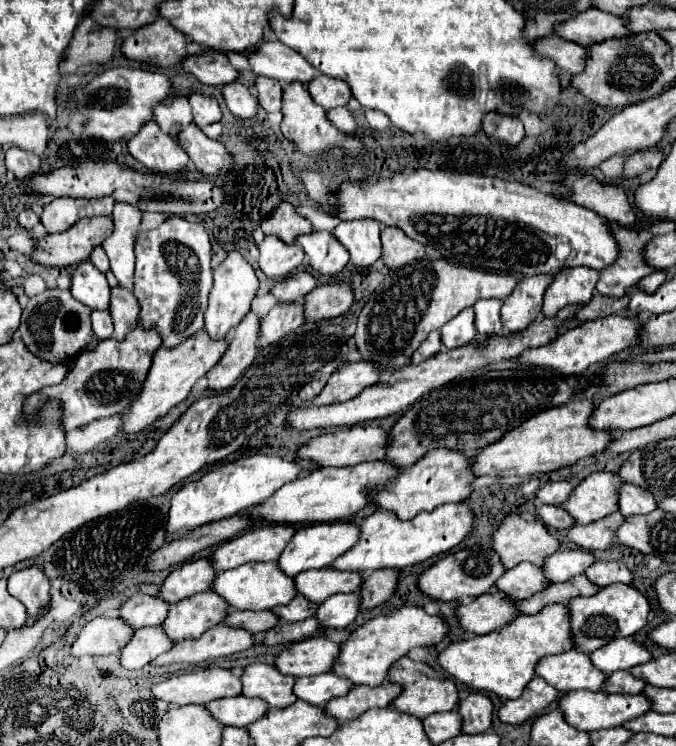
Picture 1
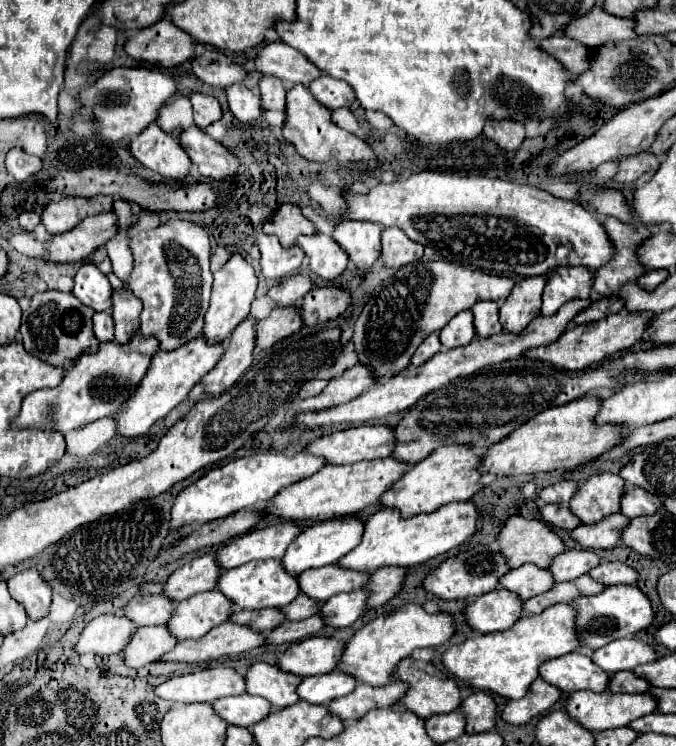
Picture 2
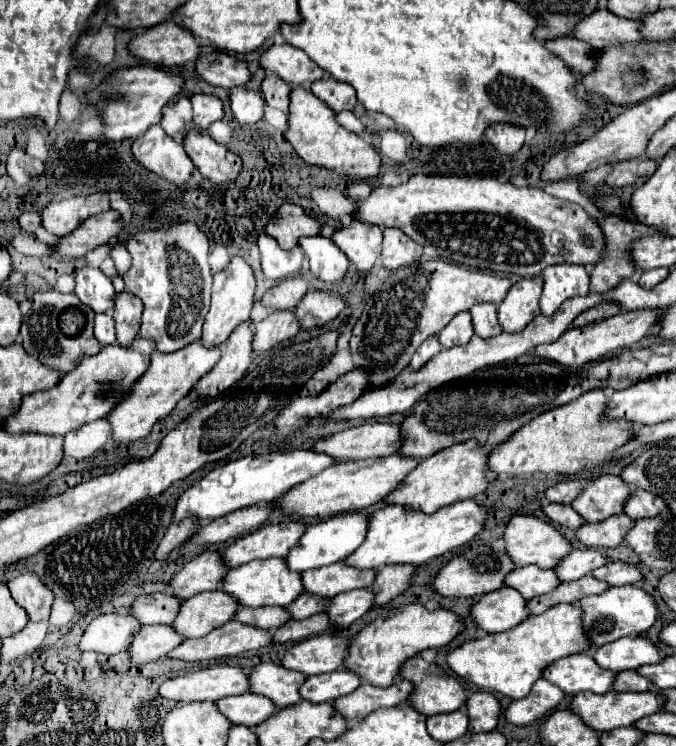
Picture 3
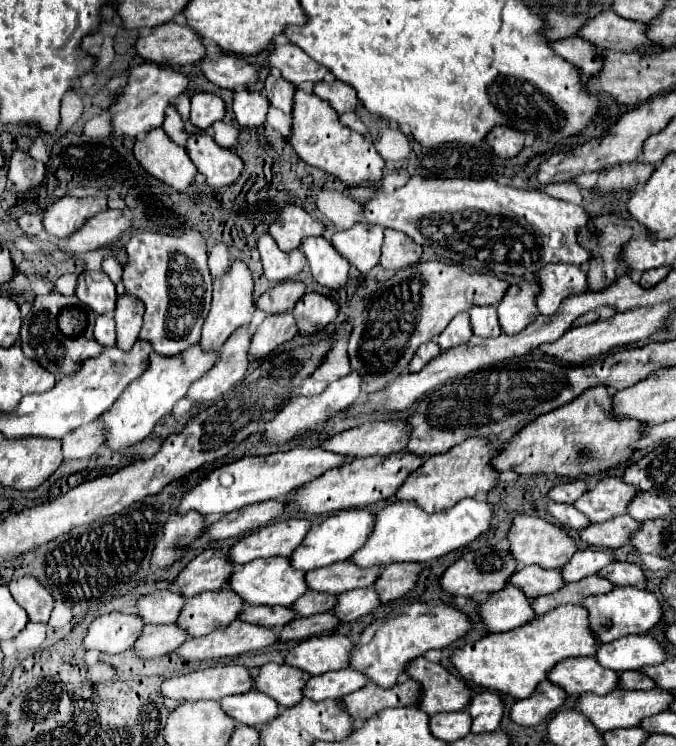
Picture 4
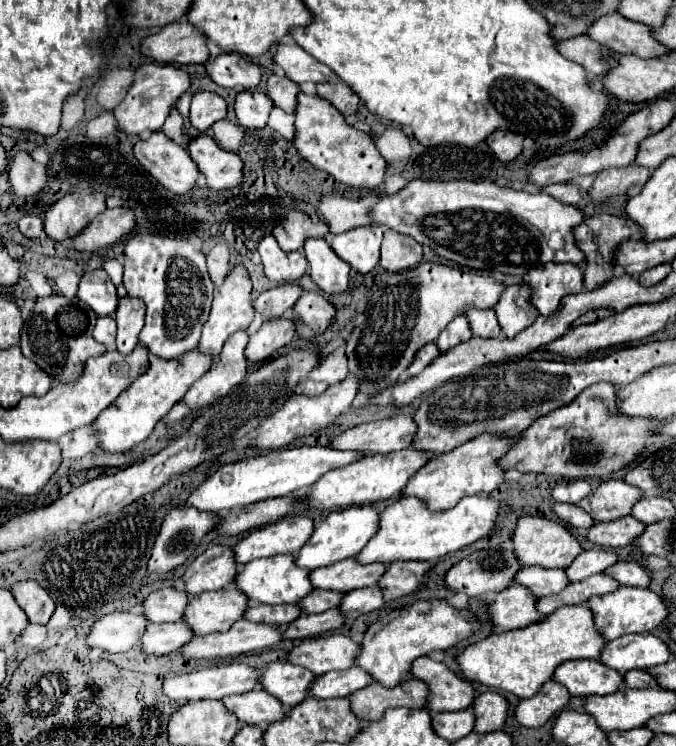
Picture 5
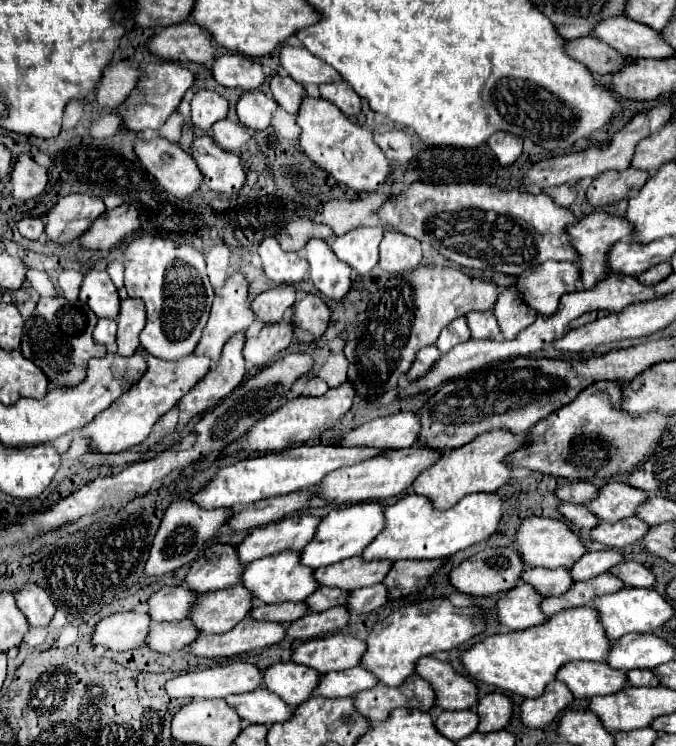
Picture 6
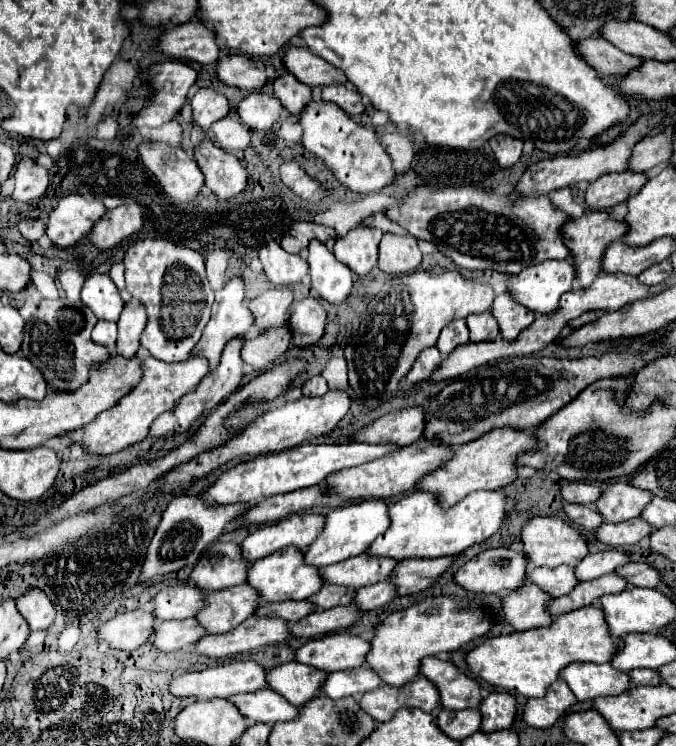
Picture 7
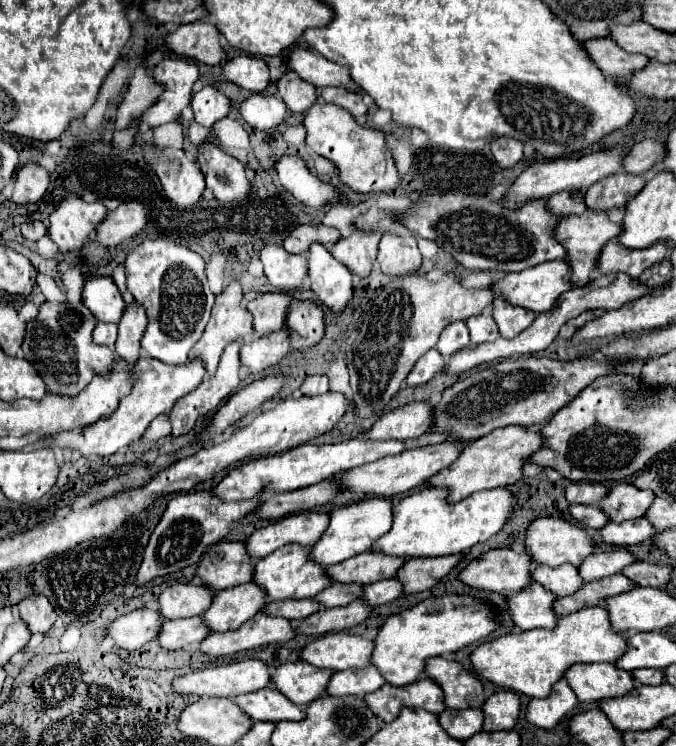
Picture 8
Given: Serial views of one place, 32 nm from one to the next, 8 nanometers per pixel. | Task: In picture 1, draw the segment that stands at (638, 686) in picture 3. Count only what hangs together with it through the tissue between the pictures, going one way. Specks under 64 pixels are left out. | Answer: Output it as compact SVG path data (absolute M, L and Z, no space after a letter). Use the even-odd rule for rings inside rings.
M612 672L604 682L604 690L610 694L640 694L642 688L644 682L634 678L630 672Z

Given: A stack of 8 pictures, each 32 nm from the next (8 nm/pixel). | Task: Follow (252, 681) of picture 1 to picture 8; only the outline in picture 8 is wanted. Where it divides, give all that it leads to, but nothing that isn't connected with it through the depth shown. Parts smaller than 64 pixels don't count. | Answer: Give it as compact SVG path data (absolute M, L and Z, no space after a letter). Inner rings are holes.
M286 662L274 670L272 684L290 702L298 706L306 706L324 692L324 684L328 684L328 676L332 676L332 672L322 668L318 670L304 662Z

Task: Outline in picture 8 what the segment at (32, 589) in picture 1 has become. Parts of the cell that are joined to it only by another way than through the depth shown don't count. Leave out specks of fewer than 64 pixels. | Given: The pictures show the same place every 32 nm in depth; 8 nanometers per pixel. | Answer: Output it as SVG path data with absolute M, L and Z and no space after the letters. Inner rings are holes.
M38 594L18 602L20 618L28 624L30 632L48 632L56 620L56 612L46 596Z

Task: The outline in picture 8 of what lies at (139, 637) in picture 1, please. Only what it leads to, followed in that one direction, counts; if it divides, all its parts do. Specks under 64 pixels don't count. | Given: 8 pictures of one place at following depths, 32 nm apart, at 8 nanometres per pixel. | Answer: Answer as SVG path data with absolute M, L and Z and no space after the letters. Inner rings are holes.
M200 616L184 620L164 620L160 624L156 642L164 650L196 650L208 634L208 626L200 620Z

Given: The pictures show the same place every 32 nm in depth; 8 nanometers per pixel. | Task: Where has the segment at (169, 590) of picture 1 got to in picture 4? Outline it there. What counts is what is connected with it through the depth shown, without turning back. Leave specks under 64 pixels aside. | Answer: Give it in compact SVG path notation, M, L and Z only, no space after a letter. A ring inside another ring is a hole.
M204 550L186 564L174 582L178 586L178 592L190 598L206 590L224 588L228 572L232 572L232 564L228 564L228 558L222 550Z

